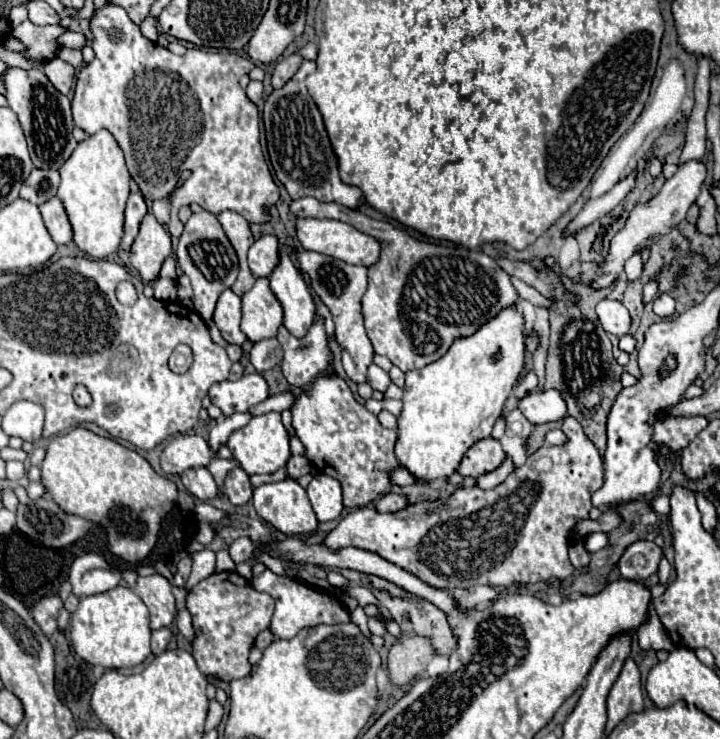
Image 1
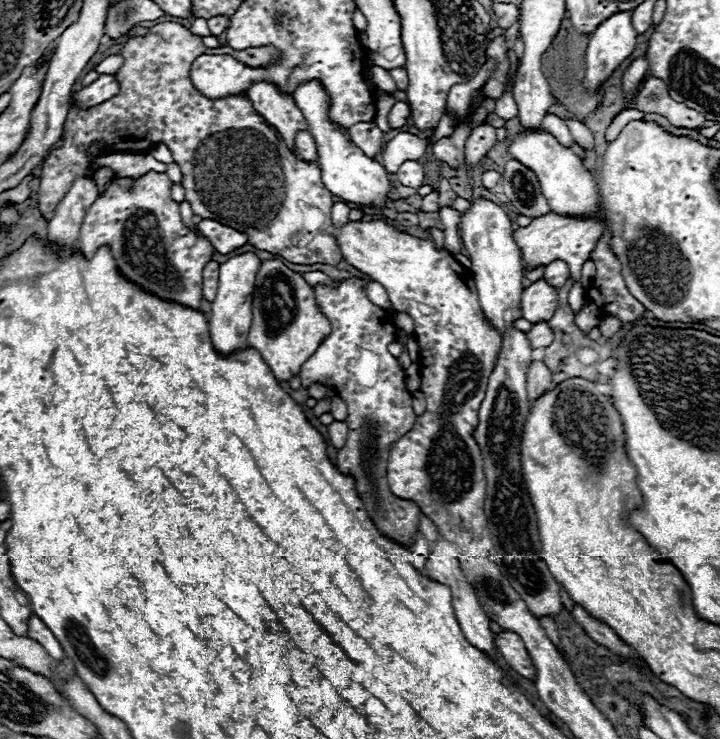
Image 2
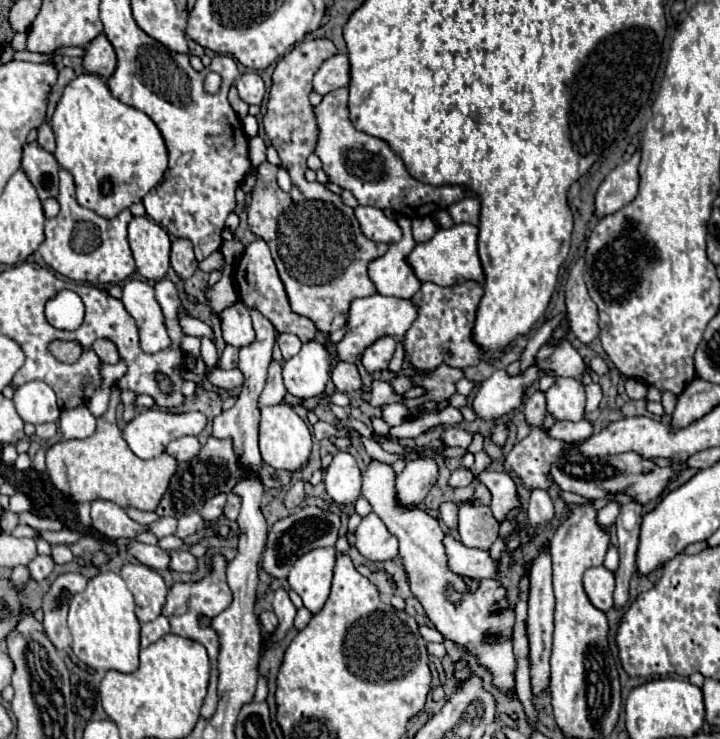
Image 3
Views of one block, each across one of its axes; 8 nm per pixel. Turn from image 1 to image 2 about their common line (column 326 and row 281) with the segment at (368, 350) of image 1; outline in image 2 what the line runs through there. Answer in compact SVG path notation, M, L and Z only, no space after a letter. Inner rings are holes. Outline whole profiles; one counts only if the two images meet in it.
M278 258L264 260L258 270L252 314L254 318L248 334L248 346L260 352L266 364L270 364L274 376L278 376L278 382L286 382L296 376L302 364L330 334L330 320L320 312L316 304L314 286L302 278L302 272L290 270Z

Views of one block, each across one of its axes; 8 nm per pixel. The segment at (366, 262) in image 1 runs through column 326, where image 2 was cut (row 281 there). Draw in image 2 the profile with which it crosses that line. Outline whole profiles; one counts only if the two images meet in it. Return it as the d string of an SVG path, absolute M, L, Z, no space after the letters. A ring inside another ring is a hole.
M252 252L238 254L220 264L220 282L210 314L210 338L214 348L222 354L230 354L246 346L246 338L252 324L252 292L256 286L258 268L260 268L260 258Z

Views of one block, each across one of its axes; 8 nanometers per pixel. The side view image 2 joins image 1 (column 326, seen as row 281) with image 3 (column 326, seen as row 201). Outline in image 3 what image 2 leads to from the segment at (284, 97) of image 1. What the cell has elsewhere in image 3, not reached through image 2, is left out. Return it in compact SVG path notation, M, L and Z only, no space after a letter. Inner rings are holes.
M338 88L326 94L322 104L316 106L314 112L320 128L314 154L322 160L322 168L328 174L328 178L334 184L350 190L358 200L358 204L380 210L390 208L406 218L420 218L420 216L432 216L438 210L444 210L446 206L464 198L464 190L460 186L452 184L430 186L418 182L406 172L402 158L384 140L358 132L350 120L348 88Z

